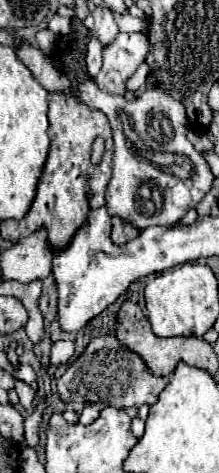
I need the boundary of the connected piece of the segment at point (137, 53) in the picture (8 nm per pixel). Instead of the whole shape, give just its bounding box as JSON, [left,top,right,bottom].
[94,33,150,93]

